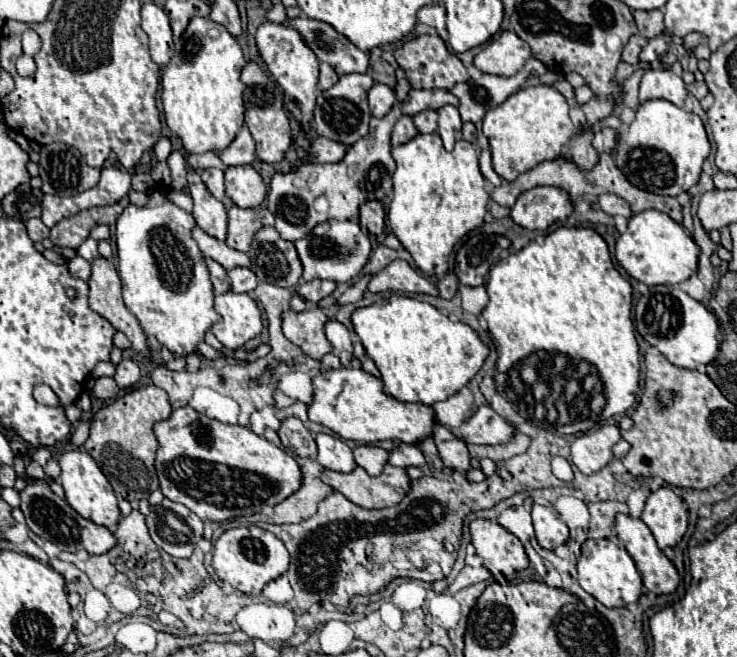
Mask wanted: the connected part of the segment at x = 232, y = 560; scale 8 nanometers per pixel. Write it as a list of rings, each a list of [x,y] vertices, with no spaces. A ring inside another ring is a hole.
[[[256,525],[230,529],[222,533],[222,537],[214,543],[214,563],[212,565],[216,569],[216,575],[222,581],[230,583],[234,589],[246,595],[252,595],[252,597],[258,597],[266,583],[284,575],[288,571],[288,563],[290,563],[290,555],[284,543],[276,535]]]

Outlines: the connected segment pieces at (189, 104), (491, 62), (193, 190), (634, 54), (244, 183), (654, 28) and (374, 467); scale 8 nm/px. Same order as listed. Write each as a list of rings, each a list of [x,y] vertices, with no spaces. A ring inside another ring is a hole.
[[[192,17],[184,35],[178,41],[176,53],[170,63],[162,69],[162,105],[170,131],[176,131],[184,149],[188,153],[206,153],[220,151],[220,147],[228,147],[236,137],[236,131],[242,127],[242,93],[244,83],[240,81],[240,73],[246,65],[240,43],[226,31],[224,25],[208,19],[208,17]]]
[[[502,31],[498,39],[492,39],[476,57],[474,67],[482,73],[510,77],[530,59],[528,45],[512,31]]]
[[[188,183],[188,191],[194,199],[194,219],[200,229],[204,229],[208,235],[224,241],[226,239],[226,205],[218,201],[206,185],[200,183]]]
[[[632,37],[626,45],[624,45],[624,49],[622,49],[622,59],[626,61],[626,63],[638,63],[638,53],[640,53],[640,49],[642,49],[642,41],[640,41],[640,37]]]
[[[250,165],[228,167],[224,185],[230,201],[242,209],[256,209],[266,199],[266,185],[260,173]]]
[[[632,11],[632,15],[636,19],[640,35],[642,35],[642,29],[644,29],[644,33],[648,31],[650,37],[658,37],[664,31],[662,11]]]
[[[358,445],[354,449],[354,459],[368,475],[380,475],[388,463],[388,451],[374,445]]]

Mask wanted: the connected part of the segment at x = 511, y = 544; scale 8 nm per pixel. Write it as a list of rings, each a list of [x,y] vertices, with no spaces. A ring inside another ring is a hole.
[[[474,519],[470,523],[470,535],[472,535],[472,545],[476,547],[476,555],[482,559],[484,567],[490,571],[495,580],[492,583],[500,583],[502,587],[506,587],[508,575],[512,575],[516,571],[524,571],[528,567],[528,557],[524,553],[520,539],[514,537],[512,533],[508,533],[498,521],[494,521],[494,519]]]

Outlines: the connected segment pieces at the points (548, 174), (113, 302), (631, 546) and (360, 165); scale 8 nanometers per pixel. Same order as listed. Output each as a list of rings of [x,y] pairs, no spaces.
[[[600,155],[600,163],[584,173],[584,171],[576,171],[576,165],[570,163],[570,161],[564,161],[564,159],[554,159],[554,161],[544,161],[540,163],[538,167],[534,167],[532,171],[520,175],[516,181],[502,181],[500,187],[494,187],[492,189],[492,199],[498,203],[498,205],[504,205],[504,207],[512,207],[516,197],[532,187],[538,187],[538,185],[556,185],[556,187],[564,187],[572,199],[576,199],[578,195],[588,195],[588,197],[594,197],[594,195],[604,195],[604,193],[614,193],[614,195],[620,195],[622,199],[626,199],[632,207],[634,213],[640,213],[640,211],[646,211],[646,209],[660,209],[664,211],[666,215],[670,215],[676,223],[682,223],[682,207],[680,203],[676,201],[676,197],[664,197],[664,195],[652,195],[652,193],[646,193],[646,191],[640,191],[636,187],[632,187],[624,175],[620,175],[620,169],[616,167],[614,163],[614,157],[612,155]]]
[[[98,257],[92,263],[92,277],[88,285],[92,311],[104,317],[116,331],[122,331],[130,339],[136,353],[140,353],[144,359],[152,359],[152,351],[138,319],[126,309],[122,301],[122,287],[116,267],[108,259]]]
[[[618,515],[616,517],[616,537],[620,541],[620,545],[628,551],[628,555],[634,559],[638,573],[642,575],[642,583],[648,591],[656,593],[656,595],[668,595],[674,593],[678,583],[680,583],[680,575],[676,571],[676,567],[668,561],[668,557],[658,549],[656,539],[652,539],[652,531],[648,531],[648,527],[644,527],[642,519],[634,519],[630,515]]]
[[[448,89],[440,91],[410,91],[410,101],[396,103],[392,111],[384,119],[370,119],[370,133],[356,141],[348,155],[340,163],[320,165],[310,163],[302,165],[290,173],[276,173],[270,183],[268,203],[266,207],[276,217],[276,231],[286,241],[298,241],[306,237],[316,225],[328,219],[354,219],[358,217],[358,207],[364,199],[384,199],[392,191],[392,173],[394,173],[394,159],[390,155],[390,133],[400,119],[400,115],[416,115],[428,107],[440,109],[444,105],[458,105],[458,97],[454,97]]]

